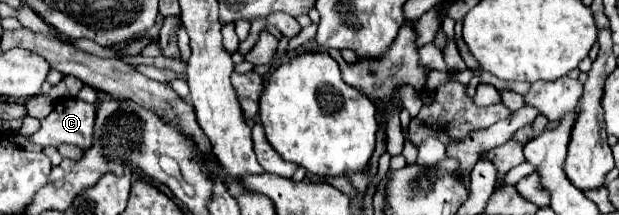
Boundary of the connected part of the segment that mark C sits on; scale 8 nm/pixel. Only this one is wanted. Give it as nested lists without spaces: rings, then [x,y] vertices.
[[[59,98],[53,112],[41,120],[41,128],[33,134],[33,142],[39,146],[73,144],[83,152],[93,144],[95,104],[87,104],[79,98]]]

